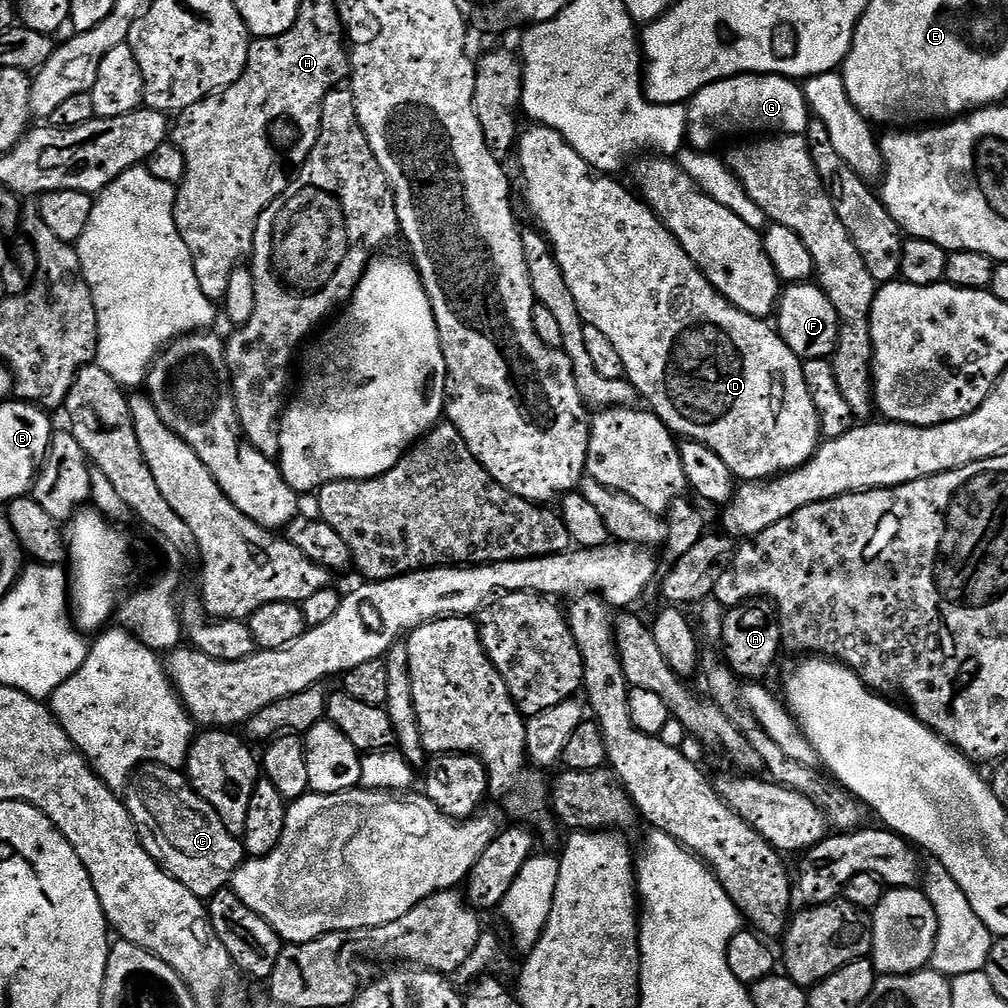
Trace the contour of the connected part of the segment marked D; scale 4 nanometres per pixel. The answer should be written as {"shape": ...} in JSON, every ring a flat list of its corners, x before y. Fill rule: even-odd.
{"shape":[[533,123,524,133,519,133,514,144,514,156,520,159,520,176,524,179,524,200,528,203,530,211,536,215,539,231,545,240,552,245,552,253,566,278,566,286,570,286,570,294,574,294,574,306,578,306,578,314,584,319,585,324,594,326,606,334,609,342,618,349,622,358,624,375,631,382,641,401,645,400,647,407,655,412,656,417,663,422,677,437,684,440,697,440,704,444,726,466,730,466,733,477,744,482,766,480,773,476,779,476,785,472,792,472,815,454,822,443,820,435,820,423,818,414,814,410,814,402,810,402,810,390,806,390,806,378,802,378,802,361,796,357,794,350,786,346,780,333,767,319,759,316,751,316,742,310,738,310,726,297,716,291,715,286,696,268,695,262,682,250,682,246,670,234,670,230,660,219,652,213,652,209,640,199,639,195,631,187,623,188,616,181,617,177,596,171,592,165,558,134,558,130,545,128,544,125],[628,314,630,322,634,320,634,314,640,314,640,352,628,352]]}

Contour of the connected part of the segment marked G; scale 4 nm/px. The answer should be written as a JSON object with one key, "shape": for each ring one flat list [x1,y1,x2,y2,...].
{"shape":[[741,74,707,84,698,90,688,104,687,143,696,150,711,149,711,144,719,136,728,136,731,132,756,132,752,134,783,134,785,136,804,136,810,123,810,109,804,97,803,87,787,76,771,74]]}

